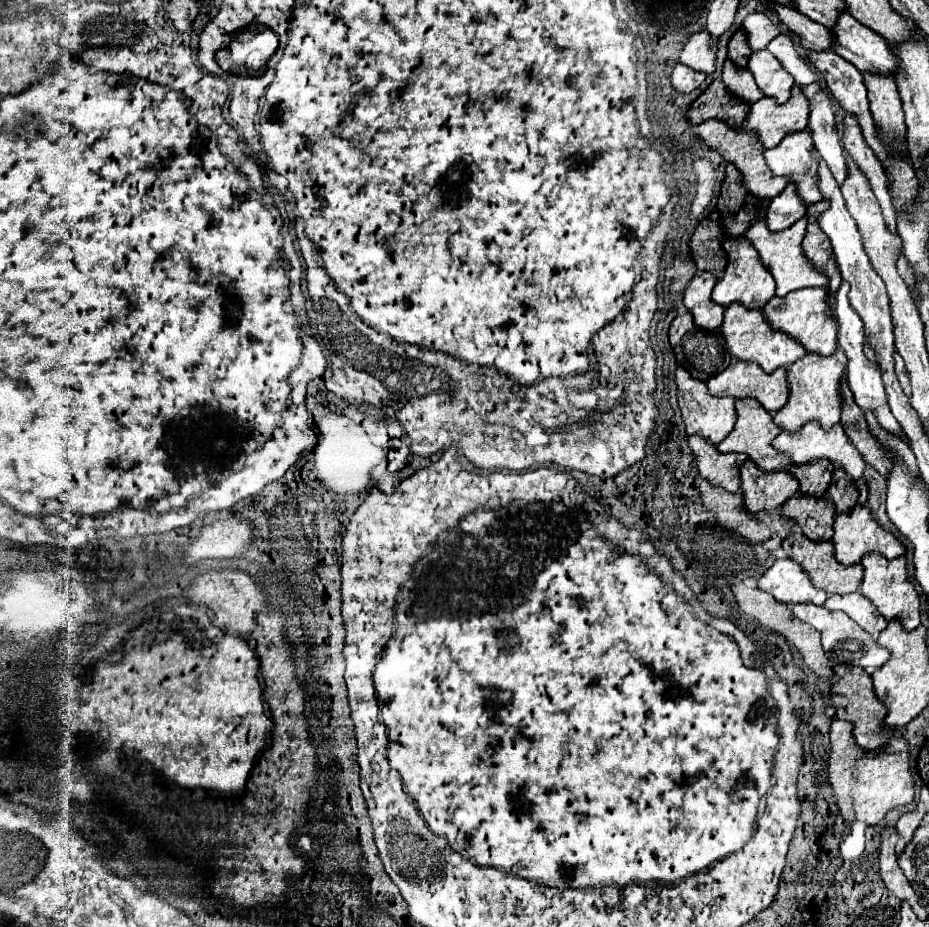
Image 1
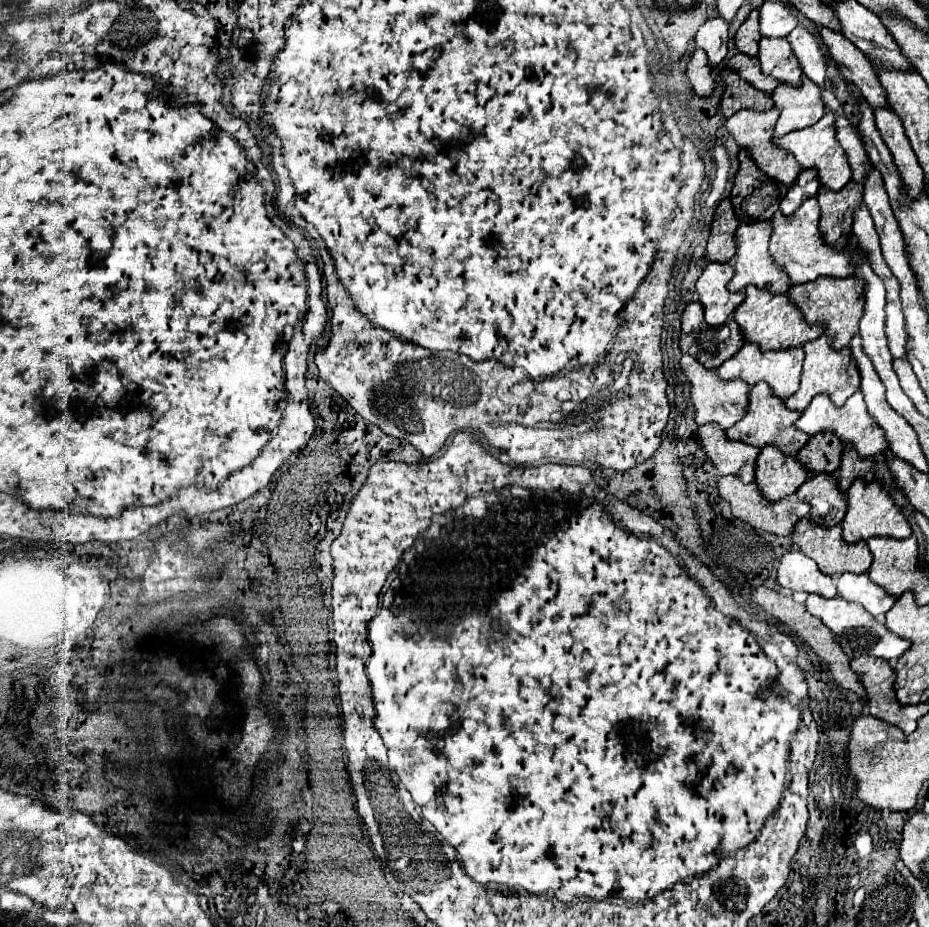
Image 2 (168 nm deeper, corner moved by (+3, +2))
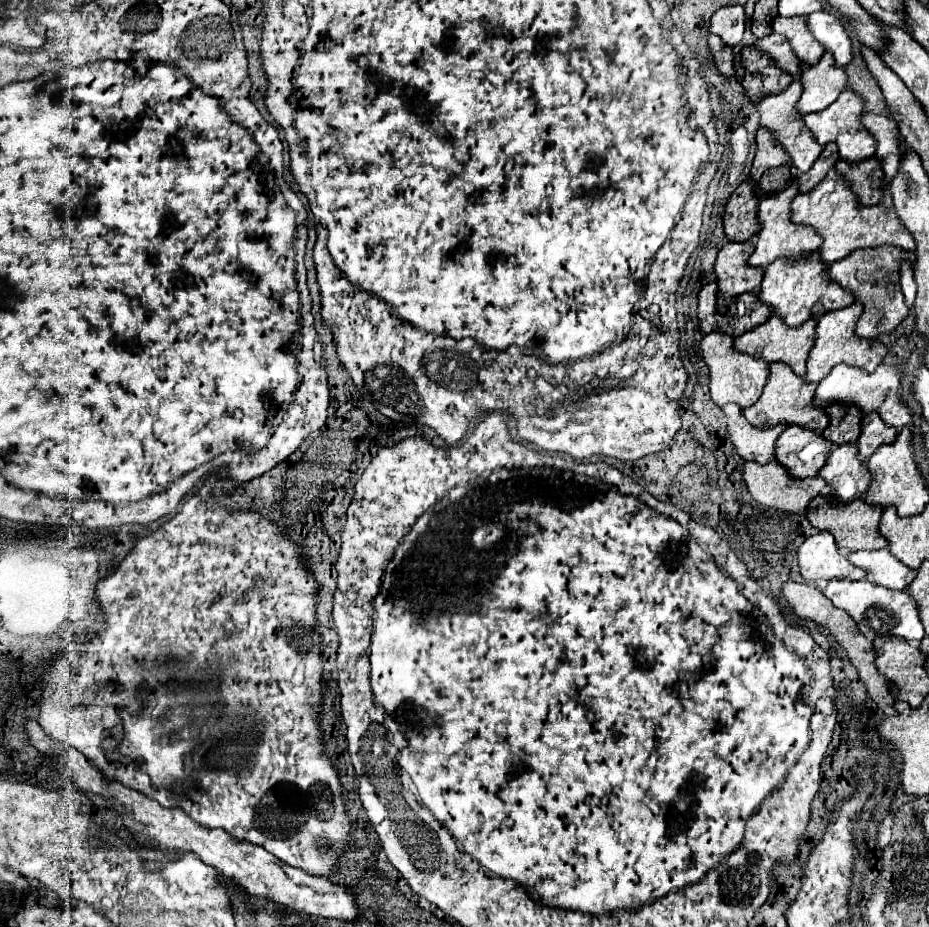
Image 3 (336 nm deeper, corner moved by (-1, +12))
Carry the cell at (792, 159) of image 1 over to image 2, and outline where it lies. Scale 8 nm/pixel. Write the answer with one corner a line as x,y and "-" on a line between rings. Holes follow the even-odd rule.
826,112
824,118
810,128
794,130
782,138
776,138
776,144
792,152
804,168
816,168
820,172
820,182
830,190
840,190
850,180
850,164
846,162
846,154
842,154
842,146
838,146
838,138
834,134
834,114
830,112

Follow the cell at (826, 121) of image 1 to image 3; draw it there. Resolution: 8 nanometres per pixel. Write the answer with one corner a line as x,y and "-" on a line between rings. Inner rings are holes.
864,112
860,116
860,124
876,140
874,158
880,160
886,180
892,180
898,172
898,136
900,136
894,120
882,114

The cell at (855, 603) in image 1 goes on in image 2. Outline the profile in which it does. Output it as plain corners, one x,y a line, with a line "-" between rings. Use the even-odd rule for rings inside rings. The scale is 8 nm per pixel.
844,572
842,576
836,578
836,588
842,598
862,604
874,618
882,618
882,614
886,614
896,602
896,598
892,594
886,594
882,586
874,586
866,572
864,574

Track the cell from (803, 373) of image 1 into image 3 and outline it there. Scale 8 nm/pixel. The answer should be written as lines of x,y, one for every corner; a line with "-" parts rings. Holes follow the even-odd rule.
852,304
850,308
842,308
838,312
828,312
822,316
822,320
818,320
814,346
806,362
806,382
820,382
836,364
848,364
864,372
874,372
874,368
888,356
888,348
880,340
854,336
854,320
858,320
858,304

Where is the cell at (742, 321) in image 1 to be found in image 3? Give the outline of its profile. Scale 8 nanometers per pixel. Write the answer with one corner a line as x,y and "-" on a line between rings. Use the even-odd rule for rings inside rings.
814,252
810,254
810,260
802,260
802,264
786,264
786,260
776,260
774,264
766,266
764,280
756,290
756,296
760,302
770,306
772,314
782,318
790,328
796,328
812,318
818,320
826,312
846,308
854,302
854,296
842,292
838,284
830,284
830,280
826,280
826,264
818,264
818,260
814,260

